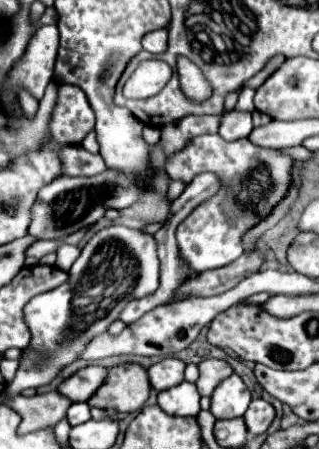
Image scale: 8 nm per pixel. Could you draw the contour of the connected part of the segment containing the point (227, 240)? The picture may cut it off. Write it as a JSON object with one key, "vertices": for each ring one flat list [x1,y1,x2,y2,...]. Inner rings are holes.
{"vertices":[[198,135,184,151,168,159,170,179,190,183,200,173,214,173,220,181,216,197,198,205,188,219,178,225,180,255,198,273,224,267,242,255,242,235,264,221,274,207,286,197,292,183,294,159,276,149,262,149,250,143,248,137,224,141,218,135]]}

